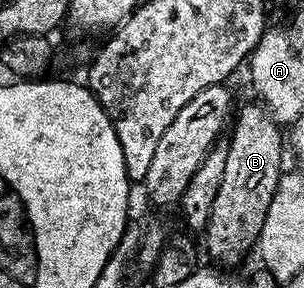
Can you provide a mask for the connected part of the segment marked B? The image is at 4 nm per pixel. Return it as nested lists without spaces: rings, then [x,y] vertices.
[[[263,104],[239,106],[231,126],[232,138],[226,141],[226,171],[222,175],[222,187],[214,198],[207,229],[203,230],[204,245],[220,267],[236,265],[257,244],[262,223],[266,223],[266,211],[270,211],[270,199],[280,182],[282,166],[280,156],[286,153],[286,137],[281,126]]]

